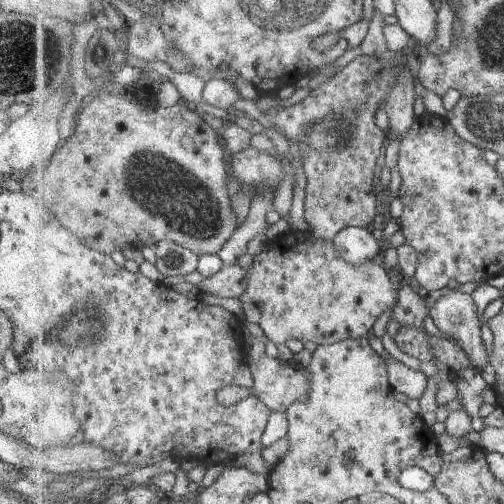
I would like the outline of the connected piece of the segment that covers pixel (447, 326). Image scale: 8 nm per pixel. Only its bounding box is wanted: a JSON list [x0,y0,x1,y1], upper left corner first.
[430,290,489,370]

